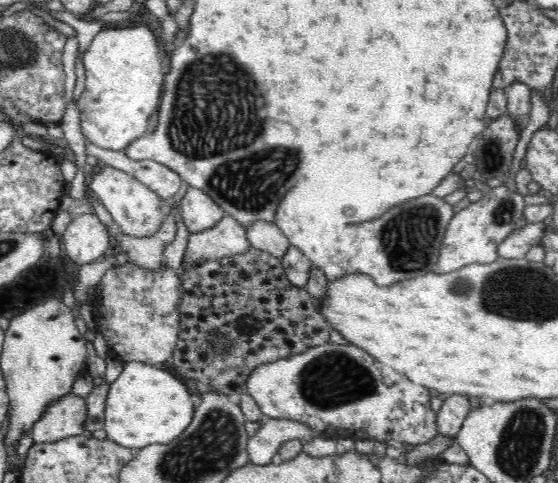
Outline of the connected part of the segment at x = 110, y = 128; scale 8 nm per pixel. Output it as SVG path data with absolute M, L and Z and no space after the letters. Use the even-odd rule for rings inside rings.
M133 25L133 27L125 27L125 29L103 29L103 31L93 39L93 43L90 43L91 47L89 47L89 51L87 51L85 57L83 57L83 63L85 63L85 93L81 95L81 101L77 101L77 107L81 109L81 131L85 139L93 145L103 149L110 149L111 151L123 152L131 145L131 142L141 138L141 135L147 131L151 114L155 111L157 112L157 107L160 106L159 97L161 97L161 87L164 85L163 75L165 75L165 71L163 71L163 69L165 69L165 67L163 67L163 58L157 40L148 26Z

